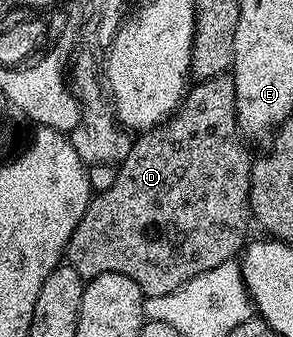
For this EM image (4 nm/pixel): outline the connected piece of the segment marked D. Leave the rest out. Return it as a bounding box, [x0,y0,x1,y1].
[64,76,252,297]

